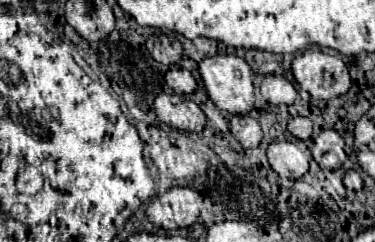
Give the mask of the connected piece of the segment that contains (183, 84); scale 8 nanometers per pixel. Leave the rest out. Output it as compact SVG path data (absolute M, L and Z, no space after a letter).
M170 68L166 72L166 84L176 92L176 94L192 94L196 90L196 80L194 76L184 70L184 68Z

